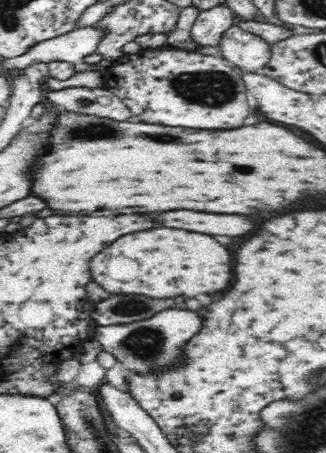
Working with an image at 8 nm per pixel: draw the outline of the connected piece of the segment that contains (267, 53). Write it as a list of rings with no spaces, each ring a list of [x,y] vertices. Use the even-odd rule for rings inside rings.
[[[237,24],[222,33],[218,49],[229,63],[245,72],[266,68],[271,57],[271,44],[263,38],[242,30]]]

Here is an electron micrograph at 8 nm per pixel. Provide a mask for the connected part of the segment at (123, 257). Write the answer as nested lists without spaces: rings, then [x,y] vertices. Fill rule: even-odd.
[[[152,228],[118,238],[90,262],[92,280],[111,295],[142,294],[150,298],[196,296],[224,290],[232,282],[232,256],[214,236],[178,230]]]

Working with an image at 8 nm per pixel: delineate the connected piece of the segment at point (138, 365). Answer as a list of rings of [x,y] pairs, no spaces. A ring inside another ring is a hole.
[[[162,310],[156,316],[128,324],[97,326],[94,337],[104,351],[113,354],[118,361],[134,373],[152,373],[177,365],[183,357],[182,344],[188,342],[202,328],[202,318],[188,310]]]

